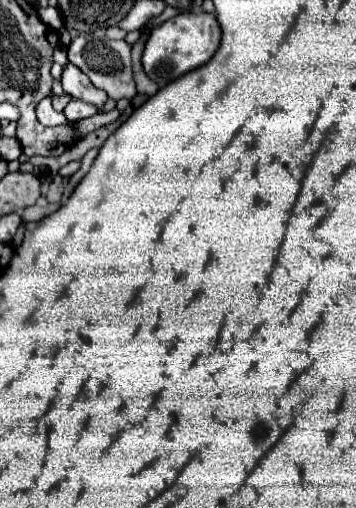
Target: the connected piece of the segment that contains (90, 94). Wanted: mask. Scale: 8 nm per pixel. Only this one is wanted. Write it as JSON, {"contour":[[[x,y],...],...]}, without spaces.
{"contour":[[[72,63],[64,65],[62,89],[68,91],[68,95],[72,95],[74,99],[82,99],[82,101],[92,103],[96,107],[102,107],[106,103],[106,99],[108,99],[108,95],[104,91],[96,89],[90,83],[90,79],[86,79],[86,75],[82,75],[82,71]]]}

